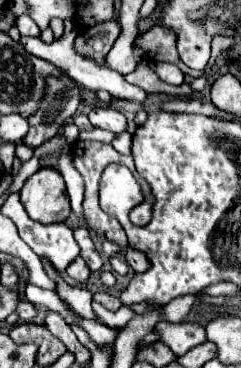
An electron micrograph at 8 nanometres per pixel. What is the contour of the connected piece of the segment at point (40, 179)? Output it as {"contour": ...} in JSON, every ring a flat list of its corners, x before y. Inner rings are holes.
{"contour":[[39,168,29,176,19,196,27,214,41,224,63,222,71,214,65,180,53,168]]}

